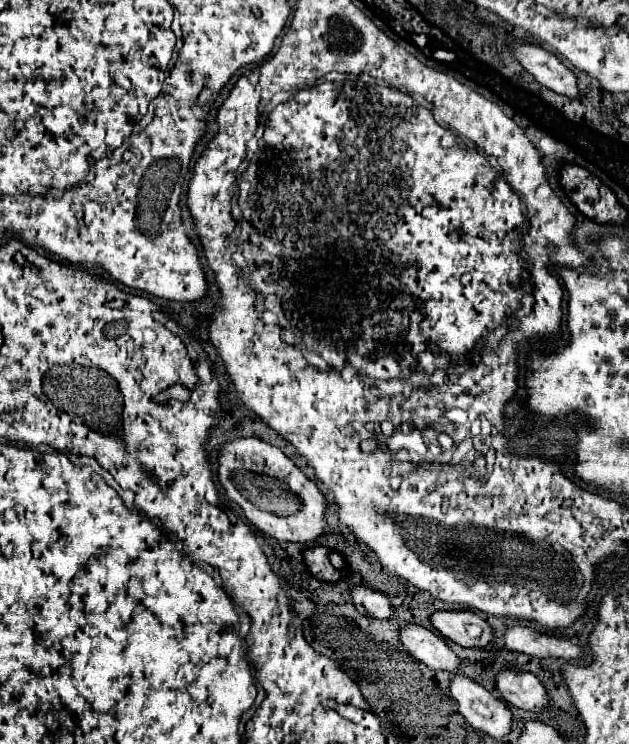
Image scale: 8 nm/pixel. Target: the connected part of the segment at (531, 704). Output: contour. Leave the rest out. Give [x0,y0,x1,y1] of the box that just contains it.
[496,668,548,712]

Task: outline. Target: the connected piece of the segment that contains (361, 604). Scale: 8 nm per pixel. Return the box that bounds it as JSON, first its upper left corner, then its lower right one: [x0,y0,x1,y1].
[350,584,392,618]

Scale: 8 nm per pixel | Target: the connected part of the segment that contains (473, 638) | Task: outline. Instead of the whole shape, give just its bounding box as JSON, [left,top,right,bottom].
[430,610,492,648]

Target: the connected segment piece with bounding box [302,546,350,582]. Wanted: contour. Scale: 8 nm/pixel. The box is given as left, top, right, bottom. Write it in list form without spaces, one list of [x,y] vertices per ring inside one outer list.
[[[312,546],[312,548],[304,548],[302,550],[302,558],[304,564],[308,566],[310,574],[318,580],[326,580],[326,582],[336,582],[342,576],[350,574],[350,568],[342,568],[338,570],[332,562],[330,562],[330,550],[326,546]]]

